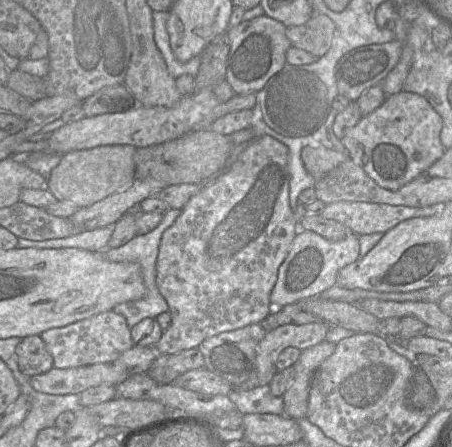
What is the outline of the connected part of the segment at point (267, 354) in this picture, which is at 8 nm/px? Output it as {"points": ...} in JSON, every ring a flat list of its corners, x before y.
{"points":[[324,322,303,325,286,324,267,331,256,348,254,368,247,380,234,390,252,390,269,384,277,372,275,363,279,354,287,347,301,351,325,340,329,325]]}

